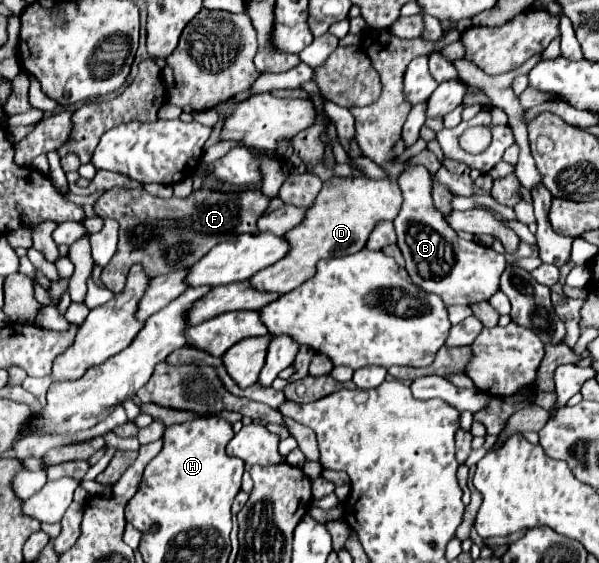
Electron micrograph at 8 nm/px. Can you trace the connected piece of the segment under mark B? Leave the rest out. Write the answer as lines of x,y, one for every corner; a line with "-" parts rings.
410,167
404,171
400,175
400,189
404,203
394,219
394,229
410,279
424,291
440,295
444,305
474,305
488,301
500,289
500,275
508,265
506,255
482,247
476,241
464,241
456,231
450,231
450,225
446,227
442,215
432,207
432,183
424,167

